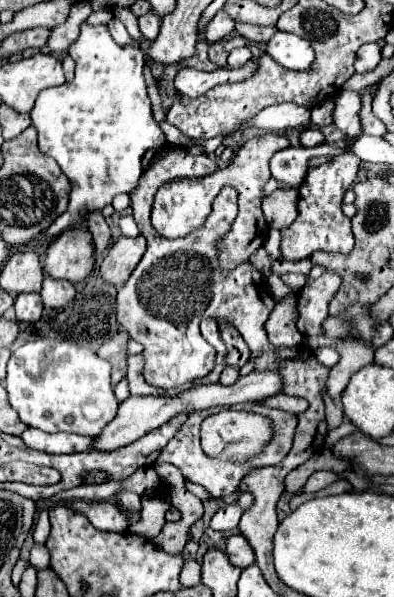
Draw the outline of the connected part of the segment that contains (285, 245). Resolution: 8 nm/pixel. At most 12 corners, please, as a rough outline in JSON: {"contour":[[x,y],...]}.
{"contour":[[353,153],[307,171],[281,255],[353,251],[341,201],[361,161]]}

